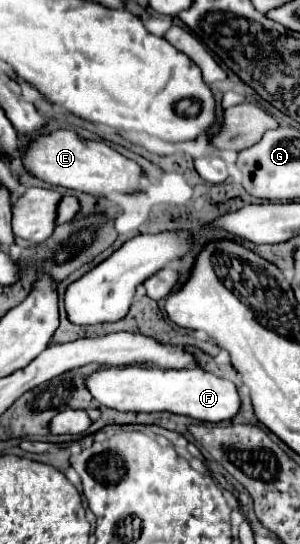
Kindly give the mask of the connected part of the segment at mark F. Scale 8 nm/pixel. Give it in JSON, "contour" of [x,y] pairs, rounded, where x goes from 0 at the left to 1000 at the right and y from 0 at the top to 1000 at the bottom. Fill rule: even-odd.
{"contour":[[[383,673],[330,680],[297,695],[297,721],[323,739],[383,754],[577,757],[683,776],[743,776],[797,757],[797,724],[777,702],[710,691],[670,676],[537,680],[503,673]]]}

